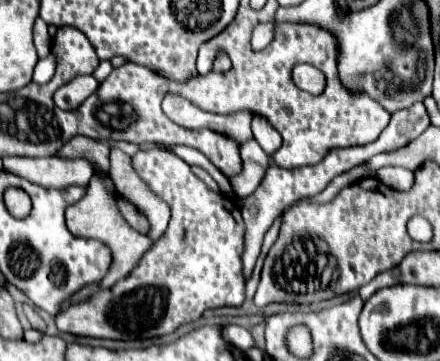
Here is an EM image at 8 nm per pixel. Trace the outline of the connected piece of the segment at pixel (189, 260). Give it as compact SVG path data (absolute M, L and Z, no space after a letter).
M138 151L132 157L132 167L140 179L170 205L172 223L166 233L152 243L132 273L114 287L98 289L86 301L74 303L56 315L56 327L64 333L100 339L158 337L176 331L176 327L184 323L196 321L206 309L224 305L238 307L244 302L246 282L240 275L240 255L244 251L245 224L236 203L222 193L210 191L190 171L190 165L172 153Z

